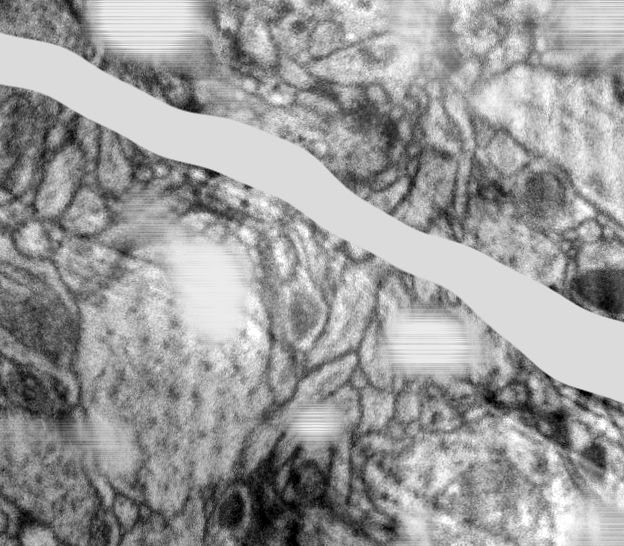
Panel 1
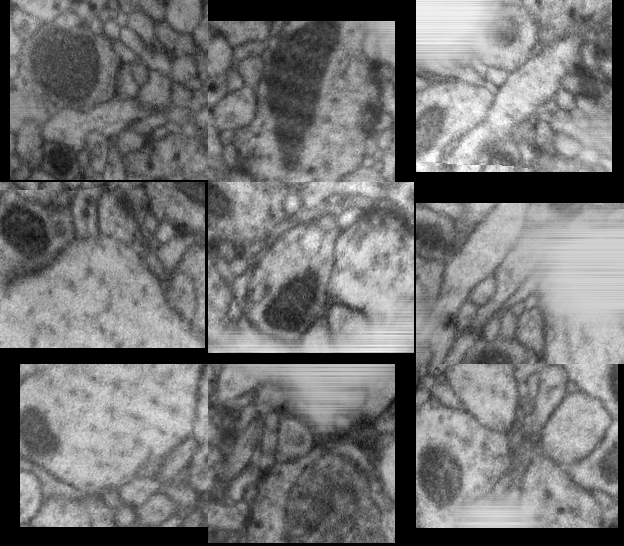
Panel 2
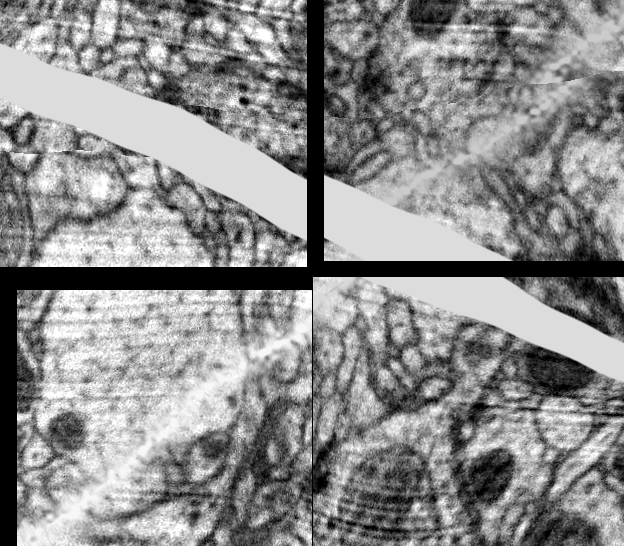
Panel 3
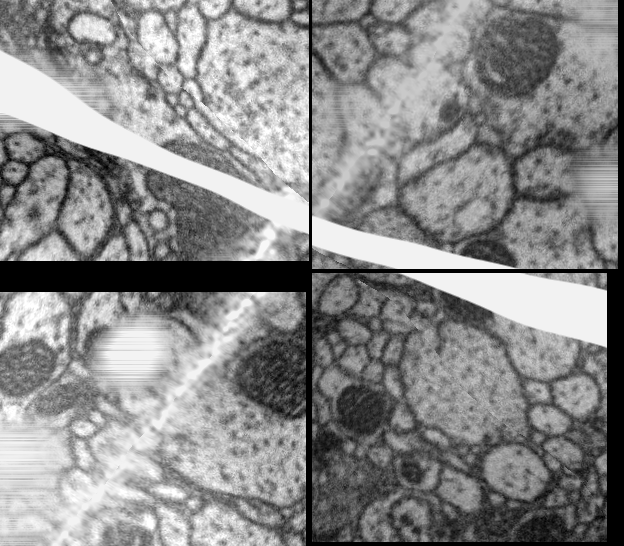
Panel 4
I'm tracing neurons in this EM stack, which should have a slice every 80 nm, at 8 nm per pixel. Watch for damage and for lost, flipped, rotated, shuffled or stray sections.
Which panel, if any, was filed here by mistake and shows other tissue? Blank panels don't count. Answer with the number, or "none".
4

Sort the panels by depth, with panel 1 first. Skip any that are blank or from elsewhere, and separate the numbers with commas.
1, 3, 2

